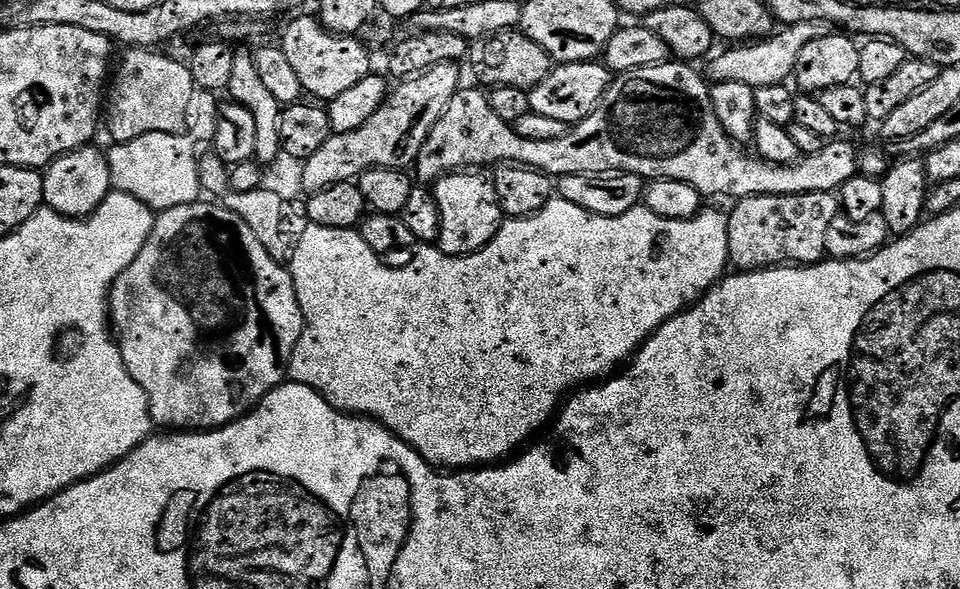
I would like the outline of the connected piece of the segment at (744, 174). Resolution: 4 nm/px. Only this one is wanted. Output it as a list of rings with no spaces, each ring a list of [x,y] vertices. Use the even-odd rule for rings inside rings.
[[[669,62],[659,64],[658,66],[650,66],[649,68],[639,68],[633,72],[617,75],[606,90],[604,101],[581,124],[569,127],[568,133],[565,136],[558,140],[551,140],[550,142],[538,142],[530,138],[522,138],[516,133],[513,125],[507,124],[502,118],[498,118],[498,114],[494,114],[494,106],[490,106],[487,95],[479,87],[476,87],[477,89],[468,88],[468,86],[461,87],[460,91],[454,94],[454,98],[450,98],[450,106],[446,106],[446,114],[442,114],[442,118],[438,118],[438,126],[434,126],[434,130],[430,130],[430,138],[426,138],[426,142],[422,146],[422,150],[418,154],[414,165],[414,171],[416,171],[416,174],[414,173],[415,179],[420,182],[435,182],[443,178],[443,176],[451,175],[452,172],[487,169],[487,164],[492,164],[491,166],[520,164],[523,168],[533,168],[539,172],[545,172],[553,178],[559,178],[561,176],[599,176],[601,172],[629,172],[635,176],[644,177],[645,181],[648,182],[654,180],[673,180],[674,182],[692,184],[694,190],[698,190],[701,197],[704,198],[708,198],[708,196],[743,198],[746,196],[797,196],[798,194],[814,194],[815,192],[836,194],[839,193],[840,187],[843,184],[850,182],[850,178],[854,178],[859,173],[860,161],[858,159],[858,148],[855,148],[850,141],[844,140],[845,138],[837,138],[825,142],[822,150],[818,151],[818,153],[801,155],[795,164],[771,164],[770,162],[757,158],[755,155],[749,154],[747,156],[740,149],[743,147],[737,141],[731,140],[728,137],[726,130],[722,126],[722,122],[718,122],[718,114],[714,114],[714,102],[712,101],[712,89],[709,81],[701,73],[700,77],[692,68],[695,67],[688,62]]]

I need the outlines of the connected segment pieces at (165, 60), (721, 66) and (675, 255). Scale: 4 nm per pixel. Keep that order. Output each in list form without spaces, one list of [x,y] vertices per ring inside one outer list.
[[[127,49],[123,54],[106,104],[106,128],[108,124],[111,139],[124,143],[144,133],[185,133],[188,107],[196,91],[187,65],[151,49]]]
[[[825,20],[822,22],[789,24],[773,31],[772,35],[763,42],[750,42],[745,46],[734,46],[731,47],[734,49],[722,53],[721,56],[713,55],[707,61],[707,64],[709,63],[708,72],[706,71],[707,79],[712,84],[742,82],[742,86],[750,86],[754,89],[762,86],[778,86],[793,79],[799,55],[810,42],[814,42],[818,38],[831,36],[833,32],[834,25]]]
[[[553,198],[545,208],[538,210],[538,214],[527,216],[521,220],[513,220],[511,218],[505,219],[504,223],[500,225],[500,229],[495,238],[493,238],[480,252],[475,252],[469,256],[447,256],[440,252],[439,247],[424,246],[421,247],[415,255],[416,254],[417,256],[414,257],[405,268],[391,268],[391,266],[388,265],[388,262],[385,262],[377,252],[370,250],[370,246],[366,246],[366,242],[360,237],[360,233],[356,228],[331,228],[330,226],[309,224],[306,234],[302,234],[302,242],[298,242],[298,246],[294,250],[294,254],[290,261],[290,271],[292,273],[292,281],[294,282],[294,290],[298,294],[298,306],[302,306],[302,314],[304,315],[304,329],[302,330],[302,338],[298,338],[298,346],[294,346],[294,354],[288,363],[287,379],[294,384],[310,386],[315,392],[318,392],[322,398],[326,398],[326,402],[330,402],[330,406],[334,406],[340,412],[346,412],[354,416],[363,416],[369,420],[374,420],[383,424],[384,427],[389,428],[399,440],[406,441],[406,443],[408,443],[423,460],[427,460],[428,463],[433,466],[439,466],[444,470],[475,470],[481,466],[495,466],[501,462],[507,461],[513,454],[519,453],[521,449],[533,439],[531,436],[534,435],[535,432],[542,431],[544,423],[546,423],[548,419],[549,423],[549,421],[557,415],[558,409],[563,405],[569,393],[573,390],[583,389],[585,386],[595,385],[597,382],[611,377],[617,369],[627,365],[629,361],[631,361],[632,357],[639,352],[640,347],[642,347],[667,320],[674,318],[677,314],[684,311],[684,309],[692,307],[692,305],[697,303],[700,297],[703,296],[708,289],[716,287],[718,281],[725,275],[726,269],[730,264],[728,258],[728,217],[723,211],[720,213],[704,210],[701,211],[700,215],[695,216],[690,220],[671,220],[670,218],[662,218],[643,206],[630,210],[626,214],[618,214],[617,216],[599,216],[593,212],[588,212],[582,206],[574,206],[574,202],[566,202],[559,198]]]

